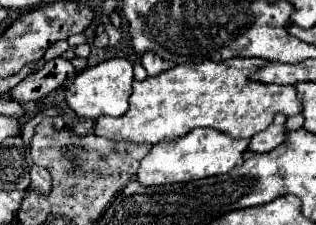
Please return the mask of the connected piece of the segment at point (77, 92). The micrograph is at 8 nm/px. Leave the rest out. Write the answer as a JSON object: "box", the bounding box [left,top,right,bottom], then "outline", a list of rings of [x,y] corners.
{"box":[66,58,132,118],"outline":[[[112,58],[98,66],[84,68],[74,76],[66,88],[66,104],[78,118],[98,118],[98,116],[122,116],[128,110],[128,98],[132,94],[132,64],[124,58]]]}

